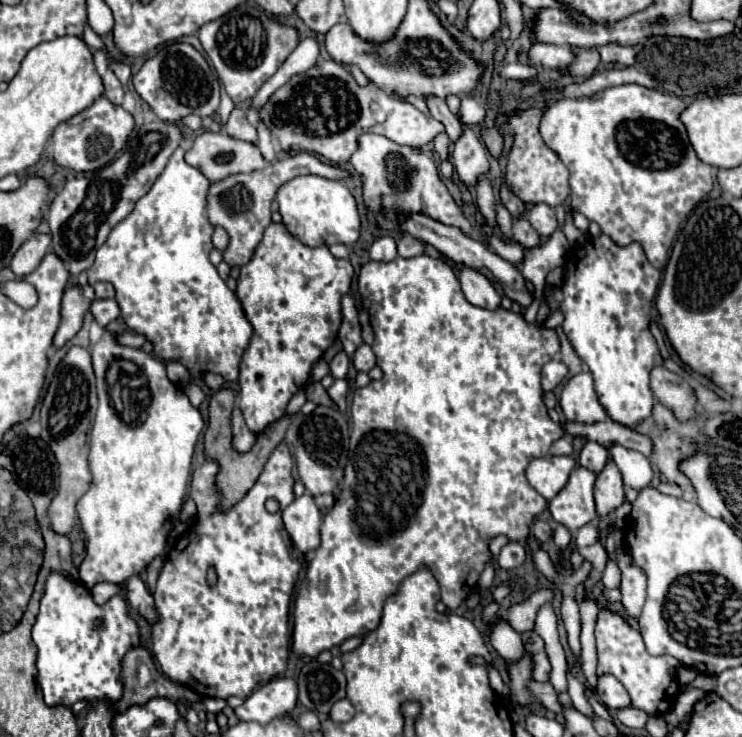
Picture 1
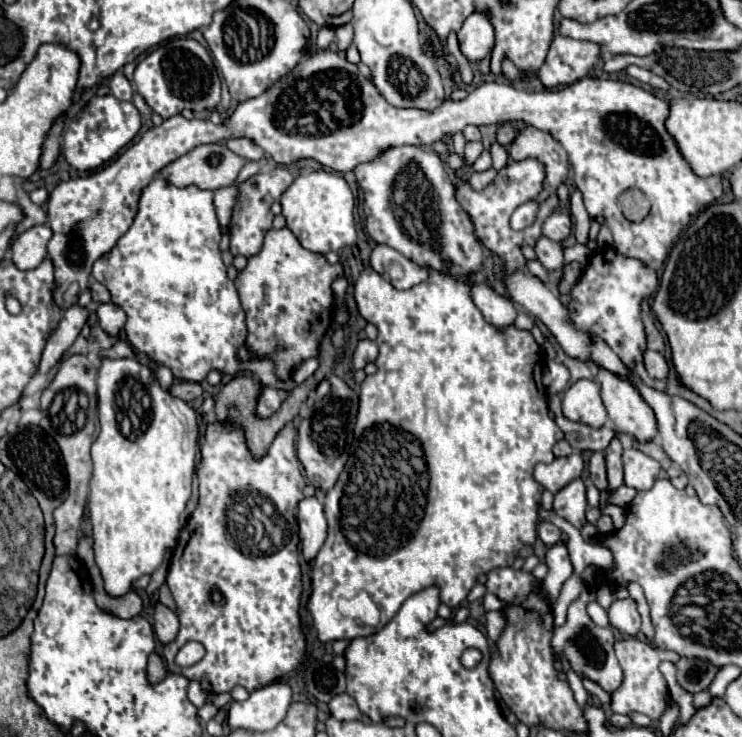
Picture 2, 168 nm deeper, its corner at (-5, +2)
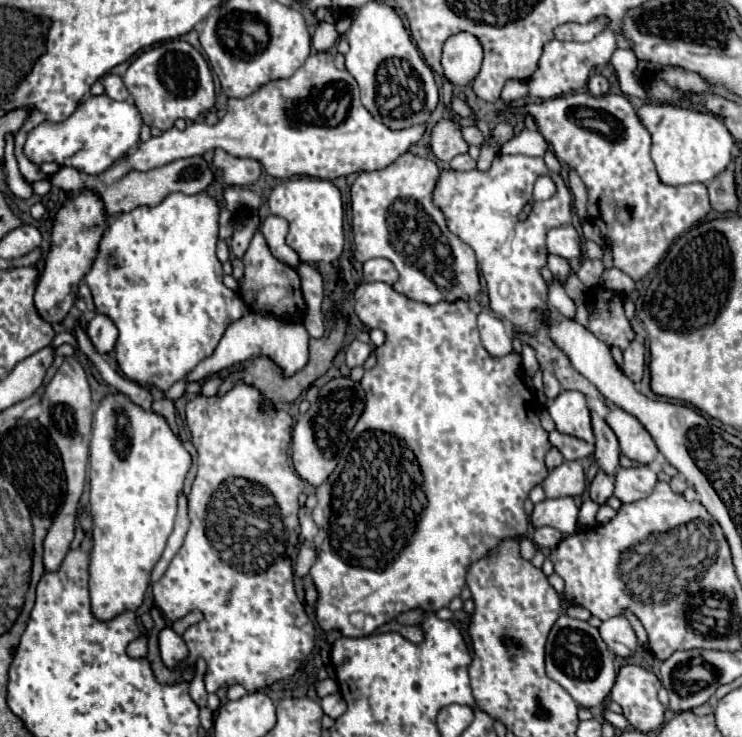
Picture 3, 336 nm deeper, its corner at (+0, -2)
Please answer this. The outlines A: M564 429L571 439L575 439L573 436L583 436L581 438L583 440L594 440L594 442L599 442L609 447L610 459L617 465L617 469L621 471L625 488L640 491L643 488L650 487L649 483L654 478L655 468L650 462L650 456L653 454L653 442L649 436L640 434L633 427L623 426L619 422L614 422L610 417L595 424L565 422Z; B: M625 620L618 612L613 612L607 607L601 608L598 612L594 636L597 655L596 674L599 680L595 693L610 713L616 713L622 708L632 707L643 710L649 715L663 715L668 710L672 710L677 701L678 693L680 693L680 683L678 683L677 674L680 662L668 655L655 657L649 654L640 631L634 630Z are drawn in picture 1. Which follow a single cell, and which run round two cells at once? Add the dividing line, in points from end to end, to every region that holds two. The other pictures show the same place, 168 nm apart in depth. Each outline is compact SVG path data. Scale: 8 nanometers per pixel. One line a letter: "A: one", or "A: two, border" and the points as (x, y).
A: two, border (609, 447), (615, 442), (640, 451), (649, 459)
B: two, border (599, 677), (604, 673), (610, 673), (626, 690), (630, 706)

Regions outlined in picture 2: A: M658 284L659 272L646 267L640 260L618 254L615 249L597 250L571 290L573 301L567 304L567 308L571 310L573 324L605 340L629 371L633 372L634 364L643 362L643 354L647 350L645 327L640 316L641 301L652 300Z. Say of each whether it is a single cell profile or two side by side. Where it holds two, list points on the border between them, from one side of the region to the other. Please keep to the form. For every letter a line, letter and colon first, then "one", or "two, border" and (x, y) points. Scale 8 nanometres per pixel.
A: one

